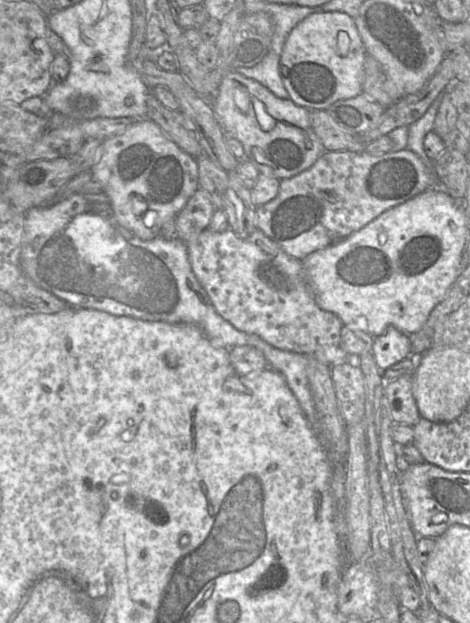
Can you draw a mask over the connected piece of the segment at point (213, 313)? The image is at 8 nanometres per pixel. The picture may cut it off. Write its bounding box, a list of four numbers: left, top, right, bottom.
[20,192,318,435]

